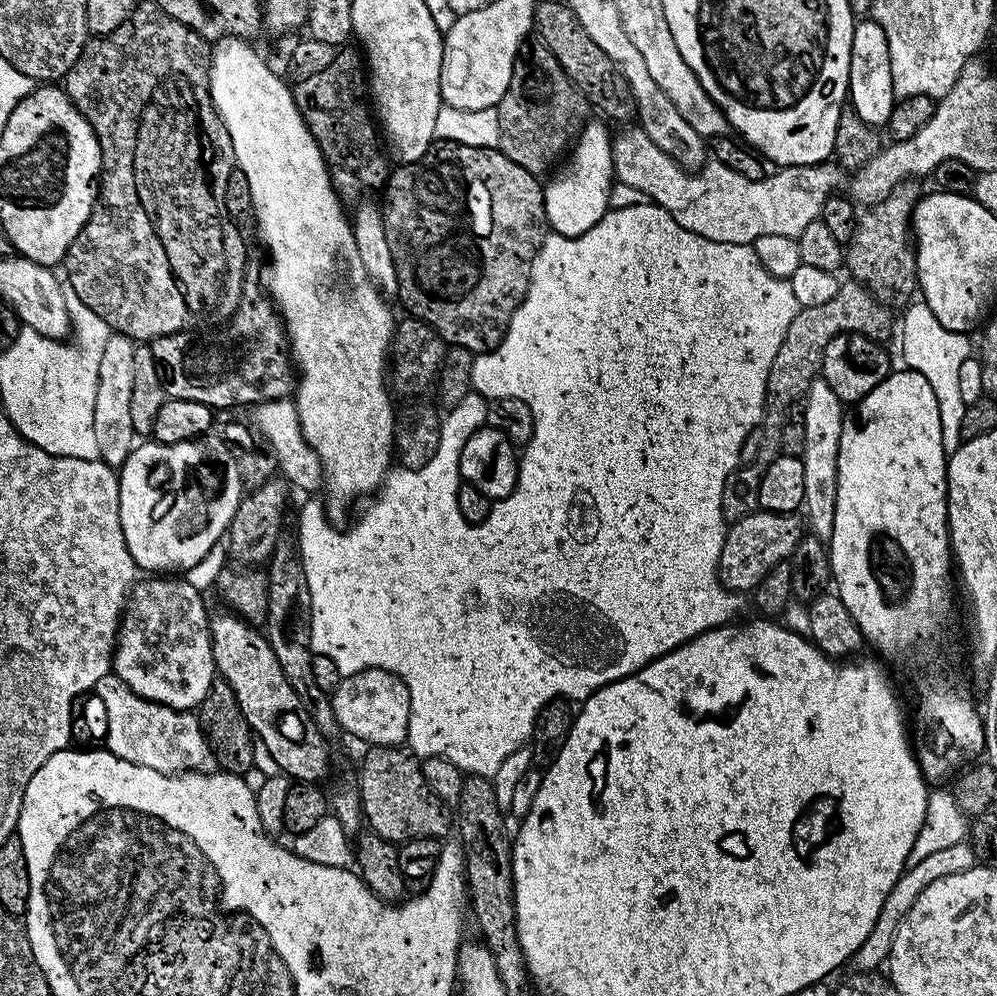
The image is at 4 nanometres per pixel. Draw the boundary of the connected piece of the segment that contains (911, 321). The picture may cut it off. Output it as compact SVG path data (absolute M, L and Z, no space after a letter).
M917 302L908 314L908 345L904 348L904 360L908 364L905 365L911 371L921 372L926 382L934 386L934 398L938 398L938 418L942 422L942 446L948 454L957 452L962 443L960 427L966 406L958 390L958 369L970 355L968 339L965 333L946 330L946 326L934 318L928 305L923 302Z

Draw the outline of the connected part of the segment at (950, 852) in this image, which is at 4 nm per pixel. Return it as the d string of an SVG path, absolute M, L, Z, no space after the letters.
M968 842L946 846L946 850L938 850L926 858L922 858L922 862L908 864L904 873L898 878L894 890L890 890L886 902L882 902L882 910L878 914L878 922L874 926L874 930L870 930L866 942L862 942L862 946L856 951L855 967L860 970L879 969L888 959L894 942L894 934L898 934L898 926L906 918L910 906L914 906L914 902L918 902L918 894L922 894L922 890L926 890L926 886L930 886L930 882L938 882L938 878L950 878L950 874L962 874L966 870L977 867L977 864L972 845Z

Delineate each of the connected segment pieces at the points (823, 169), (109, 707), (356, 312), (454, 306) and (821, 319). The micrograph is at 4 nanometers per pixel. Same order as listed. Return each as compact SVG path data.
M628 126L625 132L616 132L612 142L612 171L615 179L620 180L628 188L641 192L641 197L647 198L651 203L665 208L686 230L698 234L702 238L710 238L710 242L726 242L727 244L753 244L757 238L765 234L786 234L798 237L810 222L820 219L820 211L826 202L837 191L840 184L842 169L835 162L822 164L809 164L802 168L781 167L776 173L766 174L760 180L742 178L742 174L734 174L730 166L722 166L722 162L709 159L699 170L682 168L670 154L658 150L650 138L638 126Z
M114 674L98 678L94 695L104 707L104 724L108 727L104 732L107 751L118 758L138 766L150 766L150 770L158 770L167 776L177 776L180 772L211 772L217 767L195 711L150 702L134 694L134 690Z
M235 38L219 41L208 64L208 88L212 92L216 113L230 134L236 167L246 174L246 182L250 182L256 228L272 259L266 292L279 311L290 359L298 373L294 403L300 429L324 466L322 488L328 491L328 519L340 522L351 500L367 497L379 489L394 460L398 412L392 409L394 396L386 379L390 368L394 315L362 264L352 232L353 225L347 215L344 217L344 208L332 189L334 180L324 163L320 144L298 110L292 88L274 75L266 66L265 57L260 52L256 53L252 46L247 40Z
M449 140L433 143L428 152L422 154L422 158L418 158L412 164L400 164L391 169L386 181L388 201L382 204L382 213L386 241L390 246L390 255L396 271L395 291L400 294L400 300L404 303L403 311L418 320L426 321L444 339L445 345L465 348L473 354L490 352L499 346L506 333L513 327L516 318L514 305L521 304L526 298L536 251L544 245L544 238L550 232L544 205L544 190L541 181L536 180L539 180L537 173L522 170L518 162L510 162L510 158L506 158L506 154L502 154L499 148L462 146L458 142Z
M848 278L841 283L838 294L834 294L834 298L829 298L823 306L810 306L797 311L794 322L790 322L790 330L786 330L786 338L782 338L782 346L778 346L778 354L774 354L774 362L770 362L764 399L762 446L753 460L736 467L730 478L726 478L726 486L722 486L722 514L725 521L741 520L760 508L758 486L762 486L762 474L766 474L766 466L770 466L770 462L781 455L782 426L786 426L793 411L792 403L796 399L797 403L807 393L812 381L820 376L822 354L826 346L830 346L830 338L843 332L861 332L871 340L887 341L887 336L892 332L892 316L888 308L887 303L877 300L859 280Z

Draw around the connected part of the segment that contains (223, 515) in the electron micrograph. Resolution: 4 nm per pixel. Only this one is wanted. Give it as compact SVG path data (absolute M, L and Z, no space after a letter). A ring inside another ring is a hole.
M198 439L198 440L187 440L186 442L178 442L177 444L157 444L155 442L140 442L135 445L132 449L132 453L126 458L126 462L121 464L118 469L118 475L120 477L120 517L122 518L122 534L126 538L126 550L130 550L130 558L134 558L134 562L136 563L137 569L146 571L148 574L164 574L167 568L182 568L181 570L189 570L194 567L196 563L202 562L204 558L206 558L213 550L217 547L216 543L221 543L222 537L227 533L228 527L230 526L230 522L234 518L234 510L238 510L238 506L240 505L241 496L245 495L246 485L243 480L240 479L240 471L238 470L238 466L234 462L234 458L228 453L228 447L223 444L219 439Z

